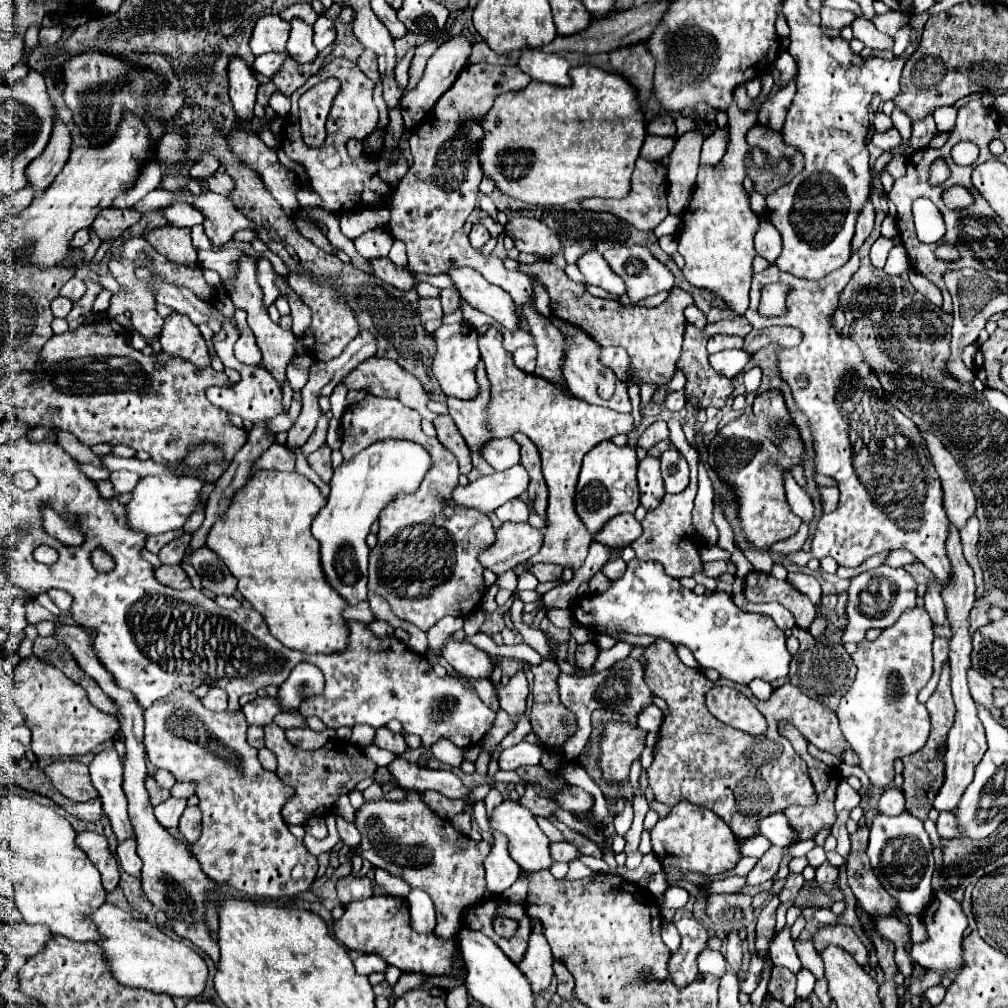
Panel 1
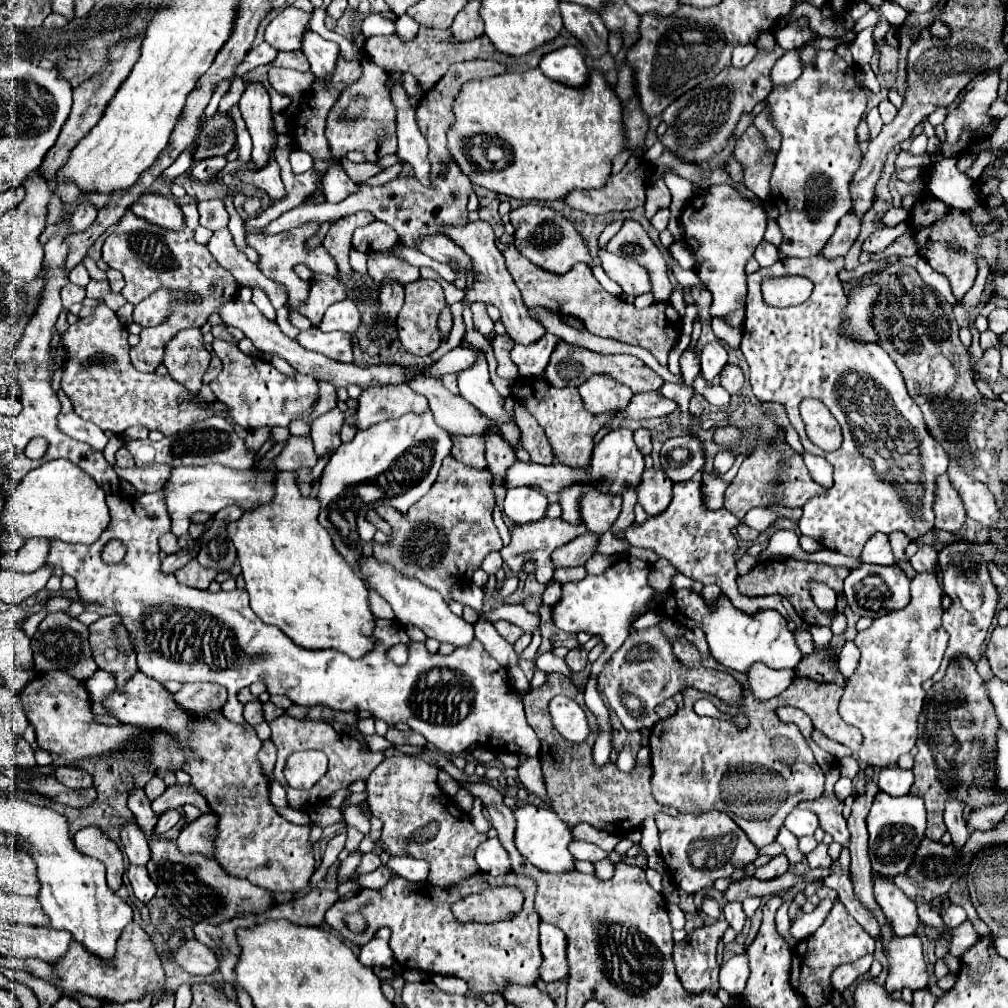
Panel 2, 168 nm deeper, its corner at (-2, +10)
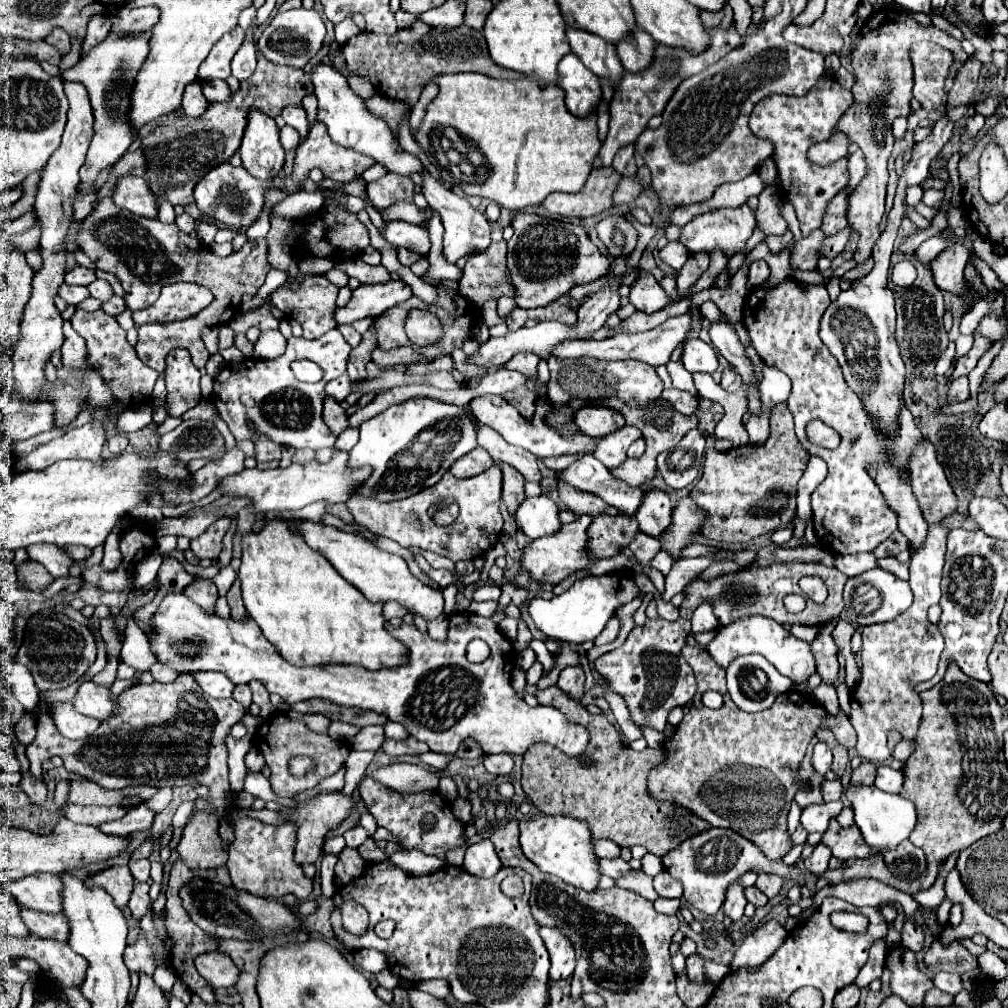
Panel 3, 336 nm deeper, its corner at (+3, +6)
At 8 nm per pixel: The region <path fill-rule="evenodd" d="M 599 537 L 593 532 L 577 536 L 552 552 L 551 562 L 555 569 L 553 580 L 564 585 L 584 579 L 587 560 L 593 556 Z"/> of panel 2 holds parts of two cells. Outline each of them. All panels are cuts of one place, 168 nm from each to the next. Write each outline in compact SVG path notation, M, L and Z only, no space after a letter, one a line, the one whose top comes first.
M593 532L577 536L575 540L570 540L563 546L559 546L552 552L551 562L554 569L575 568L586 564L587 560L593 556L599 537Z
M575 566L575 568L557 568L554 571L553 580L564 585L568 582L575 582L584 579L585 568L582 566Z

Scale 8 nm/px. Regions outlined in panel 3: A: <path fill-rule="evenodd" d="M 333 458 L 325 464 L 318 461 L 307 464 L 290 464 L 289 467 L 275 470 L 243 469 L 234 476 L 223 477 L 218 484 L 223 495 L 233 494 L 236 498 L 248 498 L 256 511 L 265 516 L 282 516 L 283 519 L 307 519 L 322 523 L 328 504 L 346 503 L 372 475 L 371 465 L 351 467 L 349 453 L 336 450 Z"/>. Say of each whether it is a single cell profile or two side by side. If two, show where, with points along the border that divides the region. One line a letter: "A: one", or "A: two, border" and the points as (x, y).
A: two, border (328, 503), (323, 500), (309, 503), (296, 510), (291, 517)

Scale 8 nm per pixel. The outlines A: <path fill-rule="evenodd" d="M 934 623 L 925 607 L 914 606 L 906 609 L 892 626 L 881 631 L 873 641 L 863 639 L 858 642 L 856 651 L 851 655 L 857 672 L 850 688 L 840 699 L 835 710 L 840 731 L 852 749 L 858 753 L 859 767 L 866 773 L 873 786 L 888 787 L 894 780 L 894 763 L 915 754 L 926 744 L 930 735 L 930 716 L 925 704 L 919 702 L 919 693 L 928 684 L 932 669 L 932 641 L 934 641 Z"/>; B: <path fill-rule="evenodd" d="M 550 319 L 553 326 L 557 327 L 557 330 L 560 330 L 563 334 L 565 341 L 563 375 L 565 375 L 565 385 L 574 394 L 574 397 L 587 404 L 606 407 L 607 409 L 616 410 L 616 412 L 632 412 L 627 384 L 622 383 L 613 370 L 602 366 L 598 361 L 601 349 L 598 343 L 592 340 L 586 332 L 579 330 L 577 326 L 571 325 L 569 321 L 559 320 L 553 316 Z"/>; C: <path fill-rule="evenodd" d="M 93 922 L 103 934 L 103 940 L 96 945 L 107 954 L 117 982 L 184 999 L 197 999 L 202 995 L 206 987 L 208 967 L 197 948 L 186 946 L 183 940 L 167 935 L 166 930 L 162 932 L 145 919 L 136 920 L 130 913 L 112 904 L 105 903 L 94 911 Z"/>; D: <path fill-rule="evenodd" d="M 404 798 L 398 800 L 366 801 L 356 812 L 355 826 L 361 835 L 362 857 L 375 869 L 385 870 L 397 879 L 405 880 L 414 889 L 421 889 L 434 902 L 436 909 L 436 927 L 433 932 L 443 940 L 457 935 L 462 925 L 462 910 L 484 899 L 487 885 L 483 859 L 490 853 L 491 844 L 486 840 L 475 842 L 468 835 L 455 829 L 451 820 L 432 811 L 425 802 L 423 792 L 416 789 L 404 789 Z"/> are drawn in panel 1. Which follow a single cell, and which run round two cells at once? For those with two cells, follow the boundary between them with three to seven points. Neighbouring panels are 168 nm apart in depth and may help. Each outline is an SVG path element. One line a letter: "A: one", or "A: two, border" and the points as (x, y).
A: one
B: one
C: one
D: one

